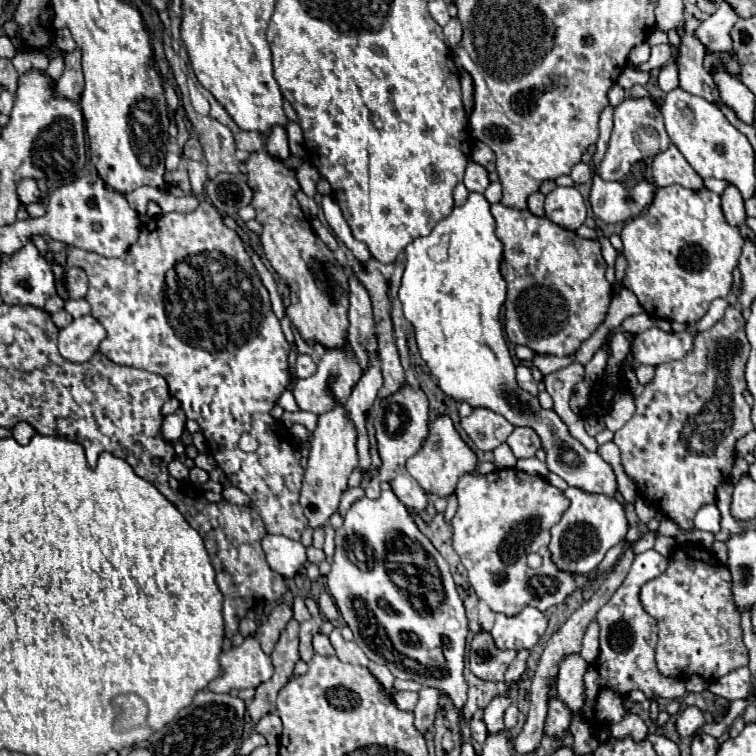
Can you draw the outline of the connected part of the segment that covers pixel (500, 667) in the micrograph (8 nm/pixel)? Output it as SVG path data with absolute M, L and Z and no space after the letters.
M480 629L470 643L470 671L484 681L504 681L504 673L516 655L516 651L500 651L492 643L492 635Z

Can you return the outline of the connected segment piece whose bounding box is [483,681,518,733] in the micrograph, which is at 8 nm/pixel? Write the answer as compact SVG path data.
M518 681L508 685L506 695L498 695L494 697L483 710L483 721L489 733L498 733L505 728L504 711L510 707L510 703L514 701L514 693L518 691Z

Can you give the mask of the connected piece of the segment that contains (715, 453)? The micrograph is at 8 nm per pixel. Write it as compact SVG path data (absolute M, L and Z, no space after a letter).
M728 307L726 309L726 315L716 323L712 325L708 331L704 333L698 333L696 339L692 341L692 351L688 351L688 357L686 359L680 359L680 361L670 361L670 363L662 363L660 367L656 367L656 373L654 373L654 379L650 383L644 385L644 391L640 395L634 397L634 403L636 403L636 411L634 415L630 417L630 421L624 423L622 429L618 429L614 433L614 443L620 447L622 451L622 465L626 469L626 473L636 481L638 485L638 491L640 495L658 511L662 511L664 515L668 515L674 523L678 523L682 529L690 531L694 529L694 515L696 511L702 507L702 505L708 505L708 503L714 503L716 499L716 487L728 479L730 471L732 471L732 465L734 465L734 445L738 439L742 439L748 431L752 431L752 421L750 421L750 407L744 399L744 391L748 389L746 385L746 379L744 379L744 363L748 361L748 351L750 351L750 343L746 339L746 331L744 331L744 325L746 325L746 319L742 317L742 311L738 307Z

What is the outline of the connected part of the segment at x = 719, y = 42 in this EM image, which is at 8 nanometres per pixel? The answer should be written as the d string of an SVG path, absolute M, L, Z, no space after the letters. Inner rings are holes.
M720 3L718 11L710 15L710 21L698 25L694 35L706 47L706 53L734 53L730 29L736 25L738 15L728 3Z

